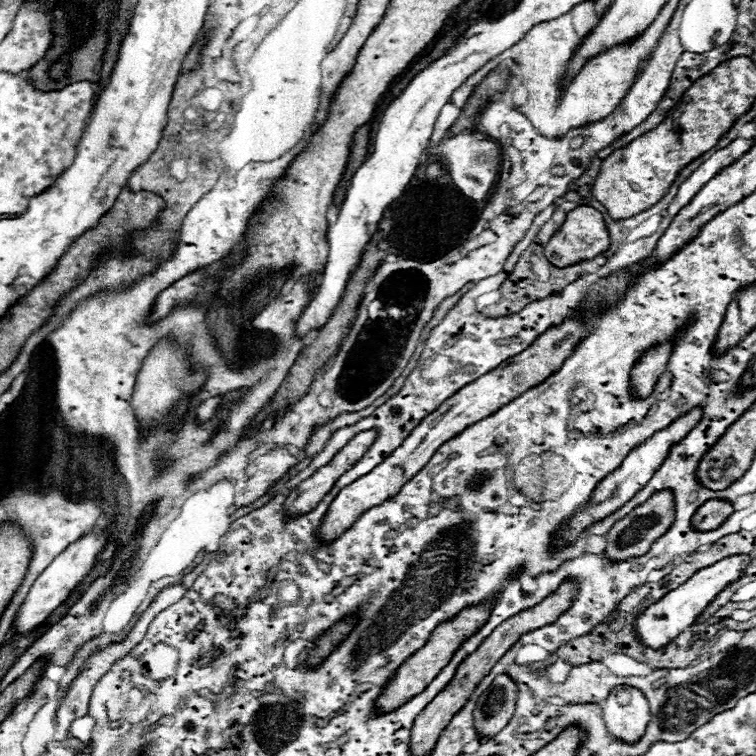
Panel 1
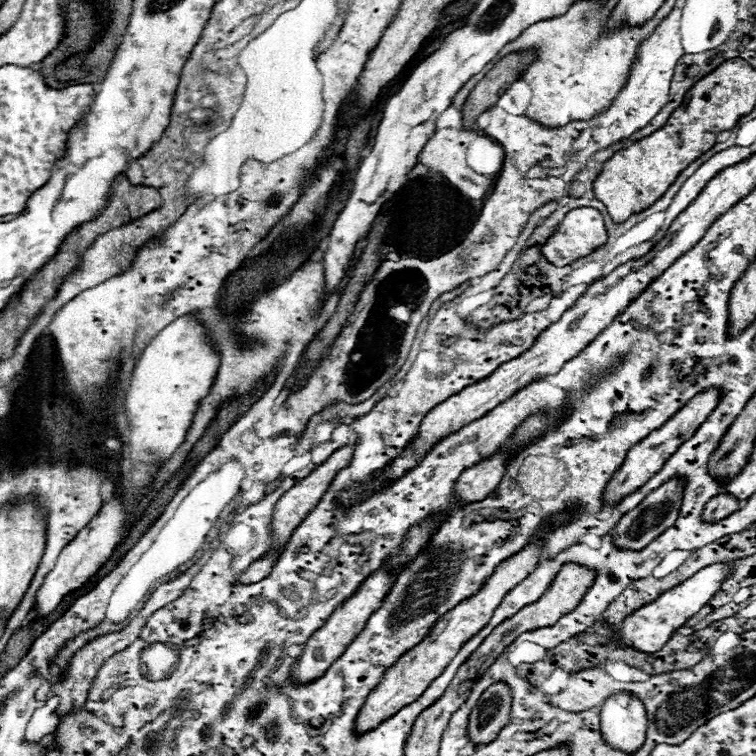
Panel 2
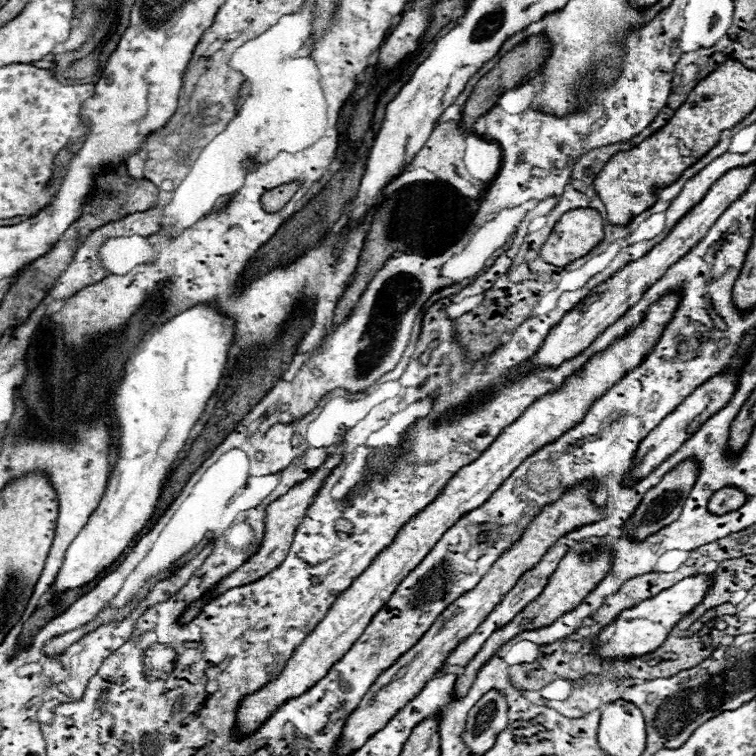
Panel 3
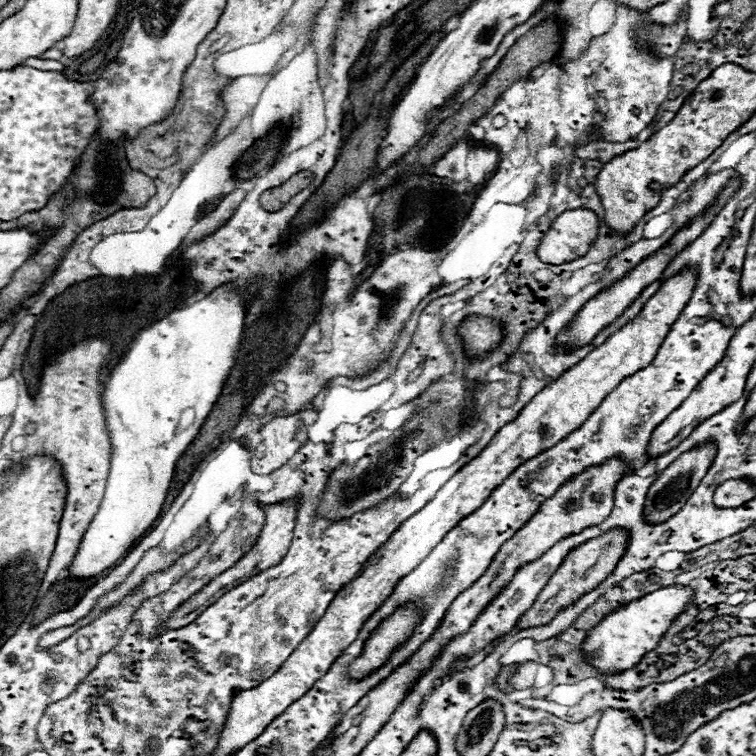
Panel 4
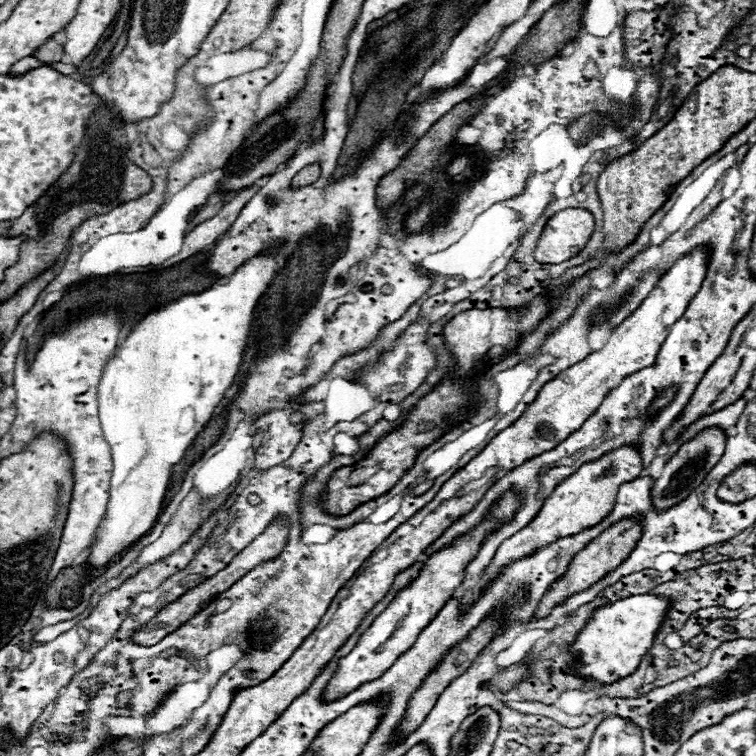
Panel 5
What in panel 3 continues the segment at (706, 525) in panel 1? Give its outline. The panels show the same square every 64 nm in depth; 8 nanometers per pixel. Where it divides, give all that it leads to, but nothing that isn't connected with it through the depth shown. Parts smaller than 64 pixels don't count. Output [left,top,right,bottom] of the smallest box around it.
[708,486,748,514]

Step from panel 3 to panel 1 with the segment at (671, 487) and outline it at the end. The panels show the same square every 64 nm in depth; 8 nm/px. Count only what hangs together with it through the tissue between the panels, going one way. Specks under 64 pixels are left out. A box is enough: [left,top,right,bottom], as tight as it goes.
[606,488,676,560]

